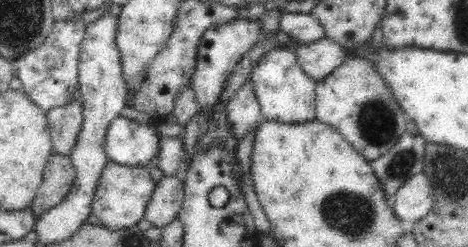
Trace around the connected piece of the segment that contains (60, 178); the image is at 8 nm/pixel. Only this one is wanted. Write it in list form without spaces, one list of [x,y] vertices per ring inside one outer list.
[[[49,155],[42,173],[41,185],[30,208],[35,219],[39,219],[49,208],[61,203],[69,193],[75,180],[72,161],[68,156]]]

